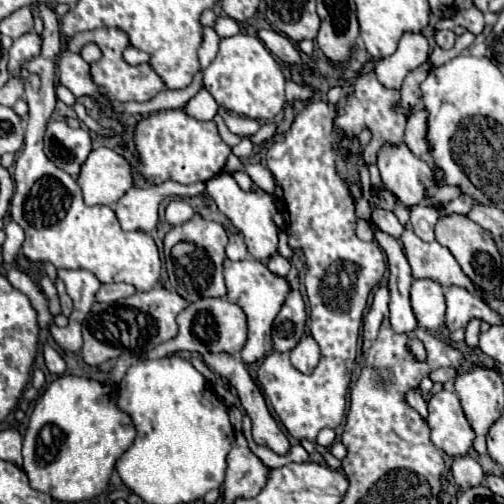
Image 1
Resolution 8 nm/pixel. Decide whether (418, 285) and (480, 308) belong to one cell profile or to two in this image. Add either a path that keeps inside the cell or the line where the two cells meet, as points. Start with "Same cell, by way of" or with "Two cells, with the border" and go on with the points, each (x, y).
Two cells, with the border (444, 326), (444, 319), (446, 314), (446, 300), (444, 295), (445, 288)

